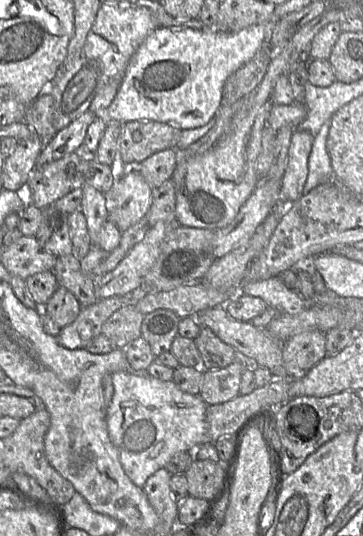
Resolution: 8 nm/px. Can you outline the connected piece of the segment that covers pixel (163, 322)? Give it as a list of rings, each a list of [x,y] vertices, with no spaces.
[[[158,309],[144,316],[141,336],[148,342],[155,357],[170,351],[172,342],[178,335],[180,320],[168,309]]]

